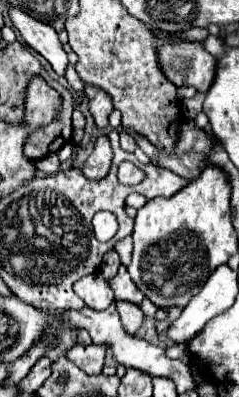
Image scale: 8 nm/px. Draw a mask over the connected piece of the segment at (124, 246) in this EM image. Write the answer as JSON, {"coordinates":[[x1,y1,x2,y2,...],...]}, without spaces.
{"coordinates":[[123,238,123,240,119,240,119,242,117,242,117,246,115,246,115,250,117,250,117,254,121,256,121,264,123,264,123,266,127,266,127,264,131,262,133,240,131,240,131,238]]}

